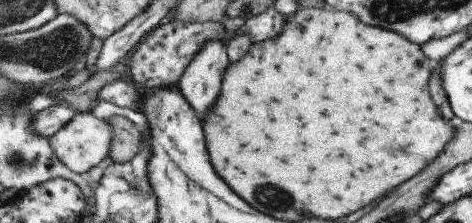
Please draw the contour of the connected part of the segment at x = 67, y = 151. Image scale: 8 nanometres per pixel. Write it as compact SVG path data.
M86 112L76 114L72 121L68 121L68 125L64 125L56 135L50 138L50 145L56 153L56 157L64 165L67 165L74 173L84 176L86 171L100 165L106 157L109 157L113 139L112 125L105 119L100 119L100 117Z

